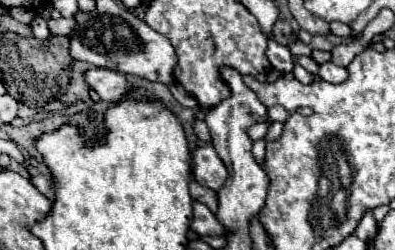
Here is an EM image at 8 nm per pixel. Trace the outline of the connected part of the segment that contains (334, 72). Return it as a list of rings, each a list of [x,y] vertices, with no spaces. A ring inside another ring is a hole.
[[[331,61],[320,65],[318,75],[322,80],[335,84],[345,81],[349,76],[345,67],[338,67]]]

